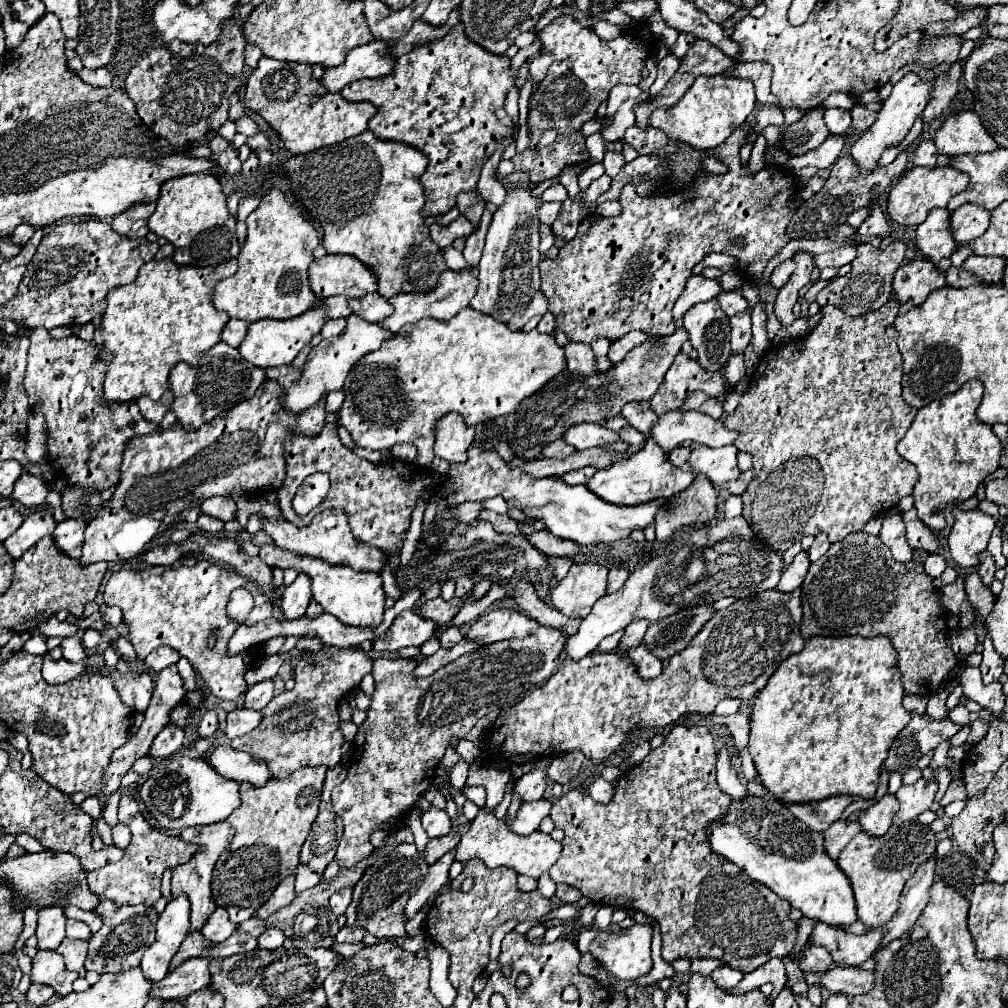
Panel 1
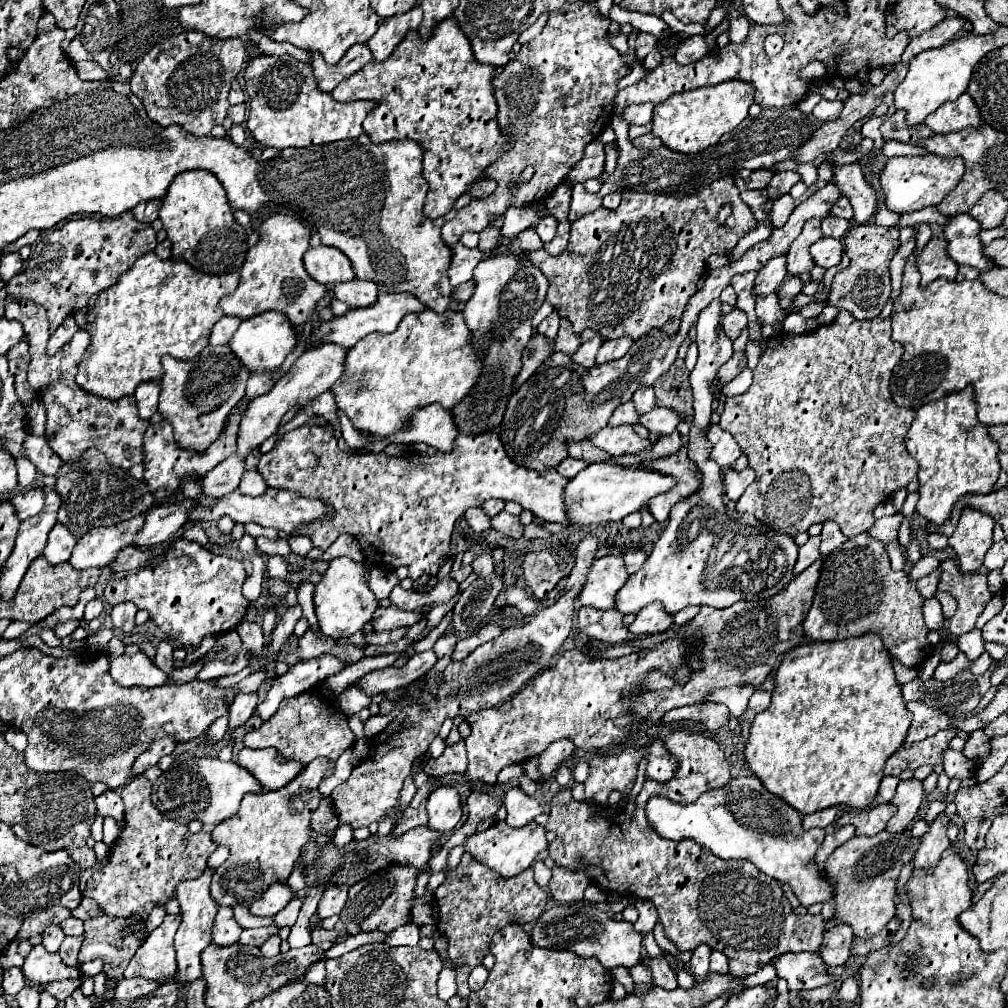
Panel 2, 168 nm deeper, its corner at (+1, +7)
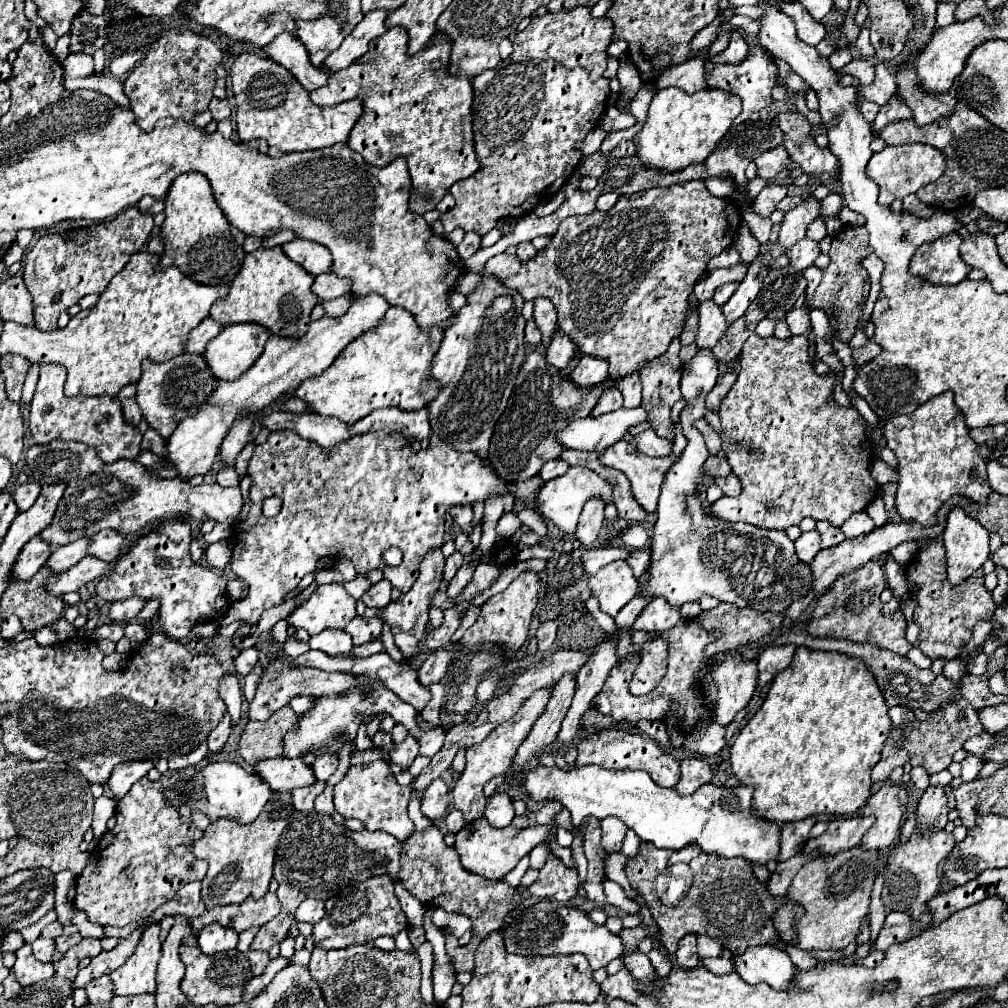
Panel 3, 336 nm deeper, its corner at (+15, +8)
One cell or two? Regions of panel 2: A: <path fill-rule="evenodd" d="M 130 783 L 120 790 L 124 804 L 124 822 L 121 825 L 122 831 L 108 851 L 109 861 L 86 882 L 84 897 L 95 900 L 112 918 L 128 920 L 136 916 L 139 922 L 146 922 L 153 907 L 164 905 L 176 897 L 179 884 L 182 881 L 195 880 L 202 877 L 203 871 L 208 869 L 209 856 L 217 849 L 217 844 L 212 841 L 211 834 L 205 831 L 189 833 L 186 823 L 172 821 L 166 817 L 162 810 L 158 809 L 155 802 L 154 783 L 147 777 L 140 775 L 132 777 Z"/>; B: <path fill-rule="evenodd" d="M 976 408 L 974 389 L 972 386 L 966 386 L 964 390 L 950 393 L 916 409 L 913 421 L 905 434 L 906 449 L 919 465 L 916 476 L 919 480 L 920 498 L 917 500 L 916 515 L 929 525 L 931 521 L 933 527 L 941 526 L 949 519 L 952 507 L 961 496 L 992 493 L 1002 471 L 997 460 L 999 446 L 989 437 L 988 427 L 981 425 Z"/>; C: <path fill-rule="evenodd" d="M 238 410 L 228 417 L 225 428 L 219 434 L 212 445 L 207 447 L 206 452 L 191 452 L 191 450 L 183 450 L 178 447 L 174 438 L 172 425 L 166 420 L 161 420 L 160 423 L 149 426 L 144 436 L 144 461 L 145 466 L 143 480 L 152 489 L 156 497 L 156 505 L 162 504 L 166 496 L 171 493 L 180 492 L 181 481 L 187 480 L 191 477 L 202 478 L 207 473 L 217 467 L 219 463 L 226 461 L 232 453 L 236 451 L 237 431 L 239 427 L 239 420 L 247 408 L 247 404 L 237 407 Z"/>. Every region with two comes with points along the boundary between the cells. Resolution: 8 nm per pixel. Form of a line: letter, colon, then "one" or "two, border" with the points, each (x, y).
A: one
B: one
C: one

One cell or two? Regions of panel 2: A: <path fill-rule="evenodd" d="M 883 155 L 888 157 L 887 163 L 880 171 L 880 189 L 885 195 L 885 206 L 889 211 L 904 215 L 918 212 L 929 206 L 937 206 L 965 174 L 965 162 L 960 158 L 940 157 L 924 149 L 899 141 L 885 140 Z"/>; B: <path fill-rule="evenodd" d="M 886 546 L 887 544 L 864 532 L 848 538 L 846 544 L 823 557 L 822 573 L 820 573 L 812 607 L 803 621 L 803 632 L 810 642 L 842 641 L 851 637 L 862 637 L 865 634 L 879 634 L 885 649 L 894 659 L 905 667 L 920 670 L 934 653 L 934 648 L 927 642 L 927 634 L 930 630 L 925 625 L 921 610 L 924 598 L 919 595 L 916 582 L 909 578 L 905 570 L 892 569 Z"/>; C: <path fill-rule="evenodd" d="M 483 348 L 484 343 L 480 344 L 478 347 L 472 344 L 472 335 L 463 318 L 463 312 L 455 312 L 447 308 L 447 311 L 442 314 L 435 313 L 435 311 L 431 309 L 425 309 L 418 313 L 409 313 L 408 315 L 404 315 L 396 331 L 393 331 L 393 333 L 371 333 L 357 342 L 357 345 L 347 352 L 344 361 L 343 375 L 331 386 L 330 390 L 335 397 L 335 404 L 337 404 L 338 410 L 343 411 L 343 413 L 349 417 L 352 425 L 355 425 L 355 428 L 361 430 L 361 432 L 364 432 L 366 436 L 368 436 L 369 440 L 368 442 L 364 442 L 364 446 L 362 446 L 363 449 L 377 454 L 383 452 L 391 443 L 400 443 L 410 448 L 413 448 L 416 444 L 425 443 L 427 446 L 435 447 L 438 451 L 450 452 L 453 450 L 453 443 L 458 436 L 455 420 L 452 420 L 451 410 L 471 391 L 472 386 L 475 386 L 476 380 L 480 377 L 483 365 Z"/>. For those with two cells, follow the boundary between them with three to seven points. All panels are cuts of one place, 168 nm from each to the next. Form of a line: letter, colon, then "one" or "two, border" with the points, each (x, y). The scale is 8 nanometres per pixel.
A: two, border (928, 153), (896, 155), (889, 158)
B: one
C: two, border (450, 410), (439, 403), (431, 403), (414, 408), (407, 420), (390, 433), (365, 433)

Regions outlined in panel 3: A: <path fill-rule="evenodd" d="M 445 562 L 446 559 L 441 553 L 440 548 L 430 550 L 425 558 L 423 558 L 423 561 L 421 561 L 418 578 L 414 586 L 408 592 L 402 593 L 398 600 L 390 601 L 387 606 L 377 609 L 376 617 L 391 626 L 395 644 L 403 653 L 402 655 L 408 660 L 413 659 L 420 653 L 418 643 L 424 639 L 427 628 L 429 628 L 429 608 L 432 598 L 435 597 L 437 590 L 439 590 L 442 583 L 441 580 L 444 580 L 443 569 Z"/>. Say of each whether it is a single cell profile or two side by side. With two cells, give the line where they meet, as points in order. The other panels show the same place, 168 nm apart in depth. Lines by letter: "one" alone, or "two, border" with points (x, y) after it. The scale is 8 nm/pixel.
A: one

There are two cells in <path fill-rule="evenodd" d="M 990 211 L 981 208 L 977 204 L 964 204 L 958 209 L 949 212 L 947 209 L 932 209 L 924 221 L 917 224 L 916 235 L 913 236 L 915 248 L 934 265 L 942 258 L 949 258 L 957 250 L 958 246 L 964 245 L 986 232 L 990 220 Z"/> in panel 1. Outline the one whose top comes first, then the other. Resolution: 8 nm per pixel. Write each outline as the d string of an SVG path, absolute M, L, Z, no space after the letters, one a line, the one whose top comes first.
M964 204L949 212L949 232L958 246L964 245L986 232L990 220L990 211L977 204Z
M932 209L917 227L913 236L915 248L934 265L957 250L958 243L949 232L949 210Z

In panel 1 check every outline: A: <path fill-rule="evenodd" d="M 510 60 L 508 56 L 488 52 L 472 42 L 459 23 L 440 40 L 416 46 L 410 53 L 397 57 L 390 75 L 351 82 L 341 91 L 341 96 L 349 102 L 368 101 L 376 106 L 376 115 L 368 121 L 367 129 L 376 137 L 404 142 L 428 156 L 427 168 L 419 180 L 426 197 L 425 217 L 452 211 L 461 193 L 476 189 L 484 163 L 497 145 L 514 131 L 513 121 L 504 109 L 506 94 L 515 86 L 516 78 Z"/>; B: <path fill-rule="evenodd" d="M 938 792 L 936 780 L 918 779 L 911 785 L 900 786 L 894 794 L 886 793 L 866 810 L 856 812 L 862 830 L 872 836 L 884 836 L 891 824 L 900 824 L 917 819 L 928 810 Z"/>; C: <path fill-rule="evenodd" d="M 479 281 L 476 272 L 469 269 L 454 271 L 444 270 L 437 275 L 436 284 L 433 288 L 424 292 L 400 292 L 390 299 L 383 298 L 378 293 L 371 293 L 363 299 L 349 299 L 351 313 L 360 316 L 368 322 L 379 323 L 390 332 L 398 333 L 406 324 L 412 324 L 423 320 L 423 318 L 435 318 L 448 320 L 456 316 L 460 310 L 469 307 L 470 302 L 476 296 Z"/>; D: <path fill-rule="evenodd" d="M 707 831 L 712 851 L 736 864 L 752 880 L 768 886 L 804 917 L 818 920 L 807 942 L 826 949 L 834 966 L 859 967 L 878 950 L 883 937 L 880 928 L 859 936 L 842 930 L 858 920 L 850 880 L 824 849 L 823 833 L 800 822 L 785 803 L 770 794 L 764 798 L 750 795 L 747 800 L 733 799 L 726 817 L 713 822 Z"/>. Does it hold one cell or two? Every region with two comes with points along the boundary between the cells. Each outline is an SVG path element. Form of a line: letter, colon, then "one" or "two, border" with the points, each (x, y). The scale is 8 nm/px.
A: one
B: two, border (895, 794), (898, 801), (898, 809), (892, 818), (893, 823)
C: two, border (388, 299), (393, 308), (392, 312), (379, 323)
D: two, border (818, 922), (827, 923), (841, 929)

